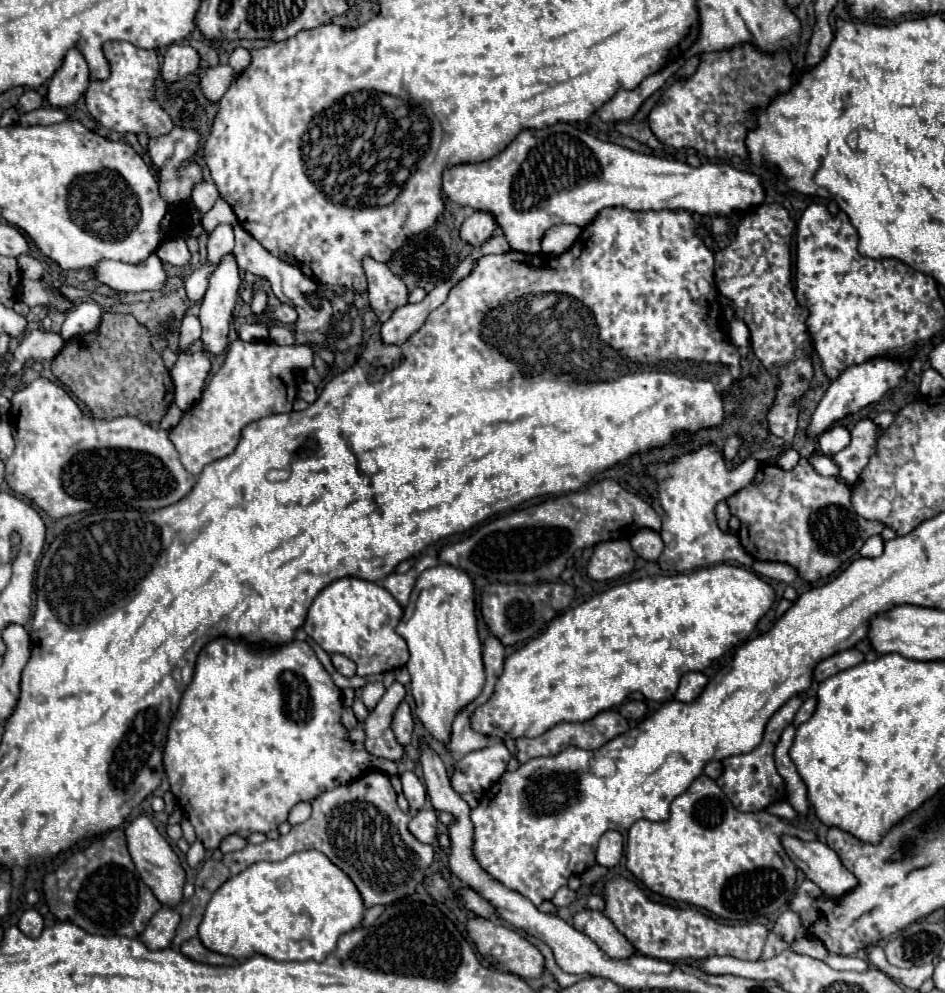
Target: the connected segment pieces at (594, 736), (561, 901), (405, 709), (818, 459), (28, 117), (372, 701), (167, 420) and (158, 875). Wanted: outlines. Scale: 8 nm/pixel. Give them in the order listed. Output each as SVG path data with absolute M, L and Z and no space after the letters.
M604 710L604 712L596 714L594 718L590 718L586 722L562 722L562 724L550 728L548 732L544 732L542 736L538 736L538 738L516 738L516 754L514 756L520 764L524 764L530 758L556 756L562 750L566 750L568 746L578 746L578 748L584 748L584 750L598 750L600 746L604 746L612 738L624 734L624 730L628 730L628 722L616 710Z
M562 886L558 892L556 892L556 896L552 898L552 902L560 908L560 906L570 906L570 902L574 900L574 896L576 896L576 892L574 890L570 890L568 886Z
M402 702L396 708L394 716L392 716L392 732L394 732L394 736L396 736L396 740L398 740L400 746L410 744L410 740L412 740L412 728L414 728L414 720L410 716L410 706L408 706L408 702Z
M812 454L810 456L810 464L812 468L822 474L822 476L836 476L838 474L838 466L832 462L832 458L822 456L822 454Z
M48 106L48 108L40 108L40 110L34 110L34 112L22 114L20 120L18 120L18 124L20 126L34 126L34 124L46 126L46 124L58 124L58 122L62 122L66 118L68 118L68 114L64 110Z
M372 680L372 682L368 682L368 684L362 688L362 702L366 704L368 710L372 710L372 708L380 702L384 690L386 690L386 688L384 688L384 684L382 684L380 680Z
M172 404L170 408L168 408L168 412L166 412L166 416L162 418L162 422L160 422L160 428L164 428L164 430L170 430L172 426L176 426L178 424L178 420L182 418L182 410L176 406L176 404Z
M136 816L126 826L126 842L128 852L136 864L138 874L144 878L146 886L160 898L164 906L176 906L182 900L182 886L184 886L184 870L178 862L178 856L172 852L170 844L160 836L156 826L146 816Z

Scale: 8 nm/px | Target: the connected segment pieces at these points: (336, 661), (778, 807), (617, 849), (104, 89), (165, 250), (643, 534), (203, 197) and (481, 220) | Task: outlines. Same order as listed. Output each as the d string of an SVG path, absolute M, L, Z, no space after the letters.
M332 654L332 664L334 664L336 670L338 670L340 674L344 674L346 678L356 676L356 664L354 664L350 658L346 658L346 656L342 656L342 654Z
M776 802L776 804L768 806L768 812L778 816L778 818L784 818L784 820L796 820L798 818L796 810L788 802Z
M608 830L602 838L600 838L600 846L596 852L596 862L600 866L616 866L622 858L622 850L624 850L624 838L620 832L616 830Z
M112 40L102 46L110 64L110 76L106 80L92 80L84 98L86 108L104 128L120 134L148 134L160 136L172 130L172 118L160 108L156 100L156 82L160 78L160 62L156 50L136 48L130 42Z
M172 236L168 240L164 240L158 250L156 250L158 258L166 264L174 264L174 266L184 266L190 262L190 250L186 246L186 242L180 236Z
M640 530L636 532L632 538L630 538L630 544L634 548L634 552L644 558L644 560L658 560L662 548L664 548L664 542L660 538L658 532L654 530Z
M202 182L200 186L196 186L192 190L192 202L202 214L206 214L218 198L220 198L220 192L218 192L216 184L212 184L212 182Z
M476 212L476 214L468 216L464 220L464 224L460 226L460 238L472 246L480 246L492 236L494 228L496 228L496 222L490 214Z

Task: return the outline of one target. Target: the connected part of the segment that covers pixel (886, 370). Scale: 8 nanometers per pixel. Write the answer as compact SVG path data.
M876 358L858 366L850 366L846 368L828 388L828 392L824 394L824 398L820 400L820 404L816 406L812 420L806 428L806 436L808 438L818 438L822 432L826 432L828 428L832 428L838 420L846 418L848 414L854 414L858 410L862 410L864 406L878 402L890 388L894 388L900 378L904 376L904 372L908 370L908 362L896 362L892 358Z

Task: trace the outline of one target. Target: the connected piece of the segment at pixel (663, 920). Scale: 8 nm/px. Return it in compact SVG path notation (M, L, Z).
M622 876L608 880L598 894L606 904L604 914L626 936L636 952L650 958L680 962L686 958L706 958L708 954L728 954L734 958L758 960L768 936L764 924L722 924L696 908L672 908L668 904L652 902L636 882Z

